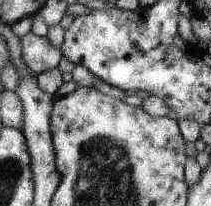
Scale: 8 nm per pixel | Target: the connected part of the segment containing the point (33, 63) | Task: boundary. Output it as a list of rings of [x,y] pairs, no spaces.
[[[29,32],[21,38],[23,60],[34,71],[35,75],[41,75],[46,71],[55,69],[61,65],[66,53],[59,49],[49,36],[39,37],[37,33]]]

